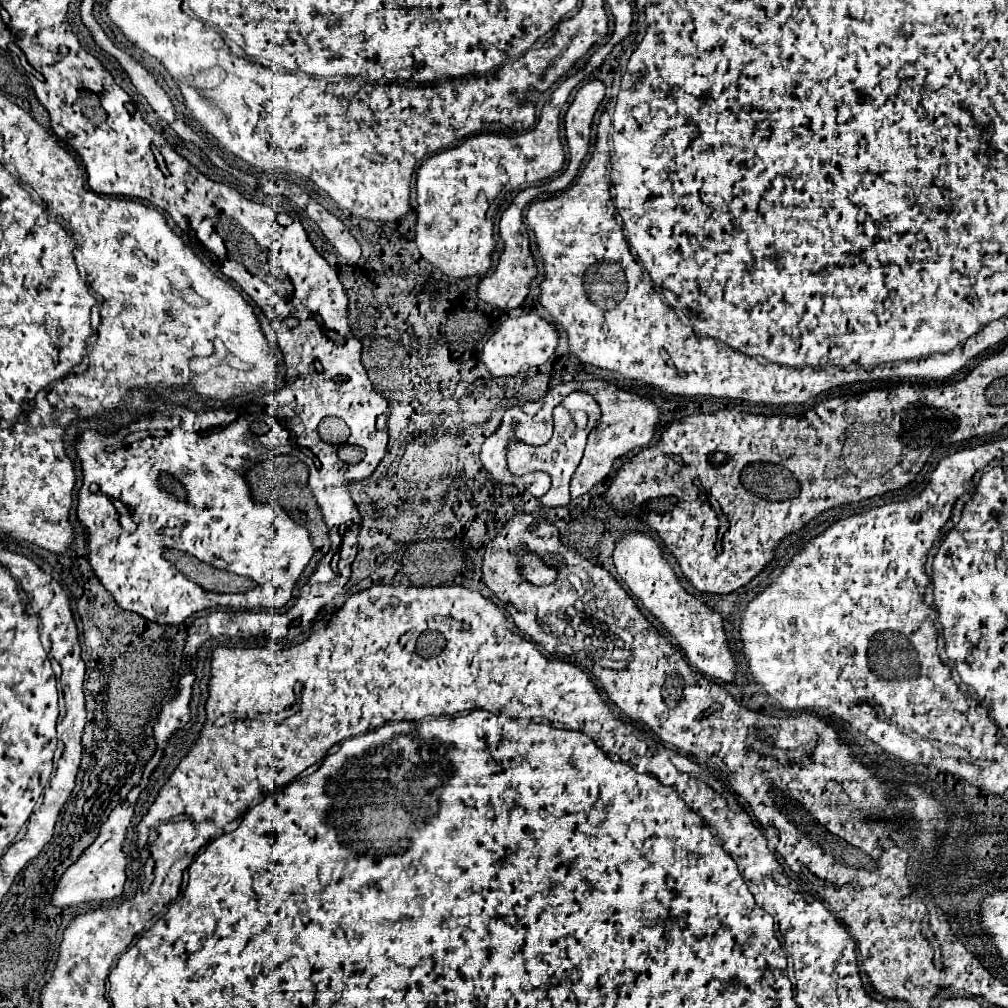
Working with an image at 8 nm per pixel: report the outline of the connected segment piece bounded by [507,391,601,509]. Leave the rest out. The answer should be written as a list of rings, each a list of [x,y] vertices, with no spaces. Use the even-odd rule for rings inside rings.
[[[573,391],[571,395],[567,395],[557,407],[555,407],[555,431],[553,431],[553,439],[547,443],[547,445],[541,445],[541,447],[531,447],[531,445],[525,445],[525,443],[519,443],[519,441],[511,441],[511,449],[509,449],[509,471],[515,477],[521,477],[527,473],[535,471],[545,471],[549,473],[549,477],[553,479],[551,481],[551,489],[547,495],[543,495],[539,499],[541,503],[541,509],[555,509],[555,507],[563,507],[569,503],[571,495],[569,495],[569,481],[571,481],[571,475],[575,473],[581,457],[583,457],[583,449],[585,449],[585,441],[587,441],[587,435],[589,431],[595,427],[595,423],[599,421],[601,413],[599,413],[599,405],[597,401],[587,393],[587,391]],[[573,411],[585,411],[589,415],[589,423],[585,429],[577,429],[577,425],[573,423],[573,417],[571,413]]]

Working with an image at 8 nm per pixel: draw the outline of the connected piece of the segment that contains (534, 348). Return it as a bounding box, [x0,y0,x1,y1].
[483,313,559,377]

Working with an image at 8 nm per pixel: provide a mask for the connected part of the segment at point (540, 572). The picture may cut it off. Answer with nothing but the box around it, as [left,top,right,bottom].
[519,553,557,585]

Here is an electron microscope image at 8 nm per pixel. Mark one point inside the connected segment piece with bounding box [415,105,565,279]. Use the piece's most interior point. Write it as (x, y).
(455, 188)

